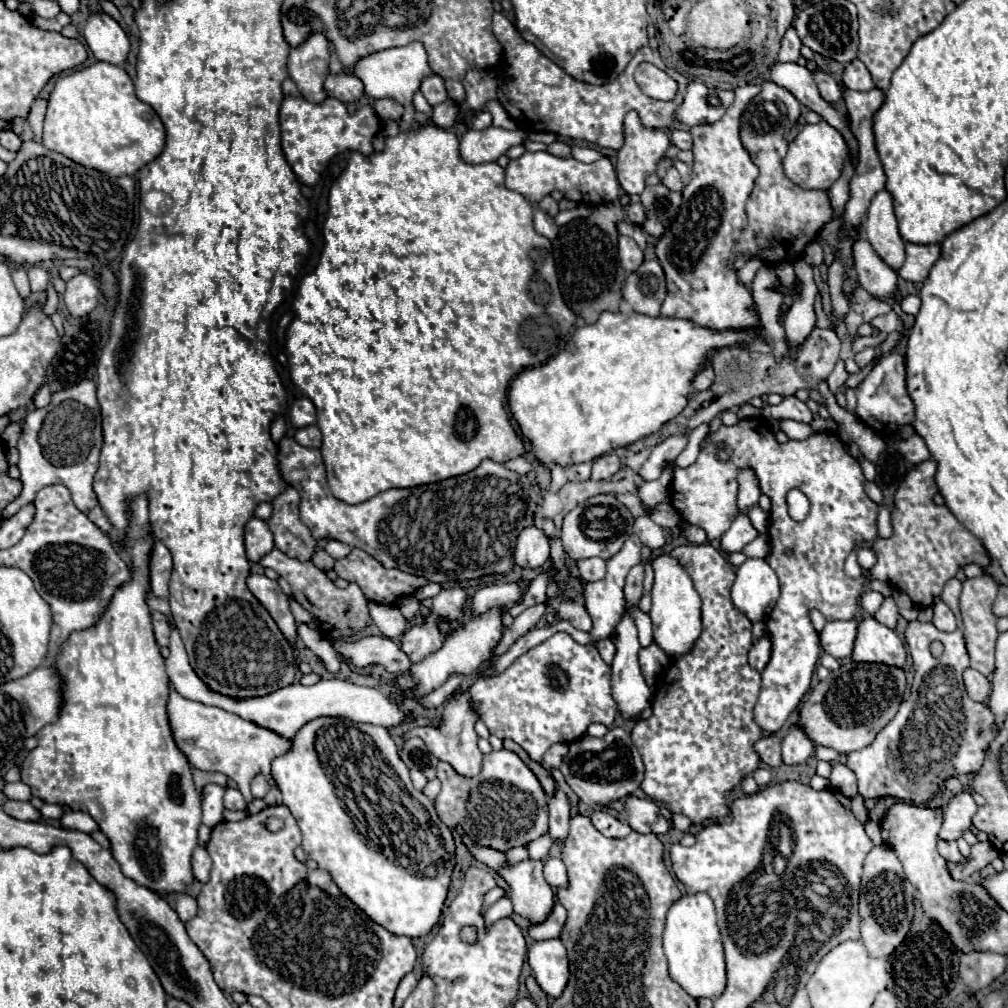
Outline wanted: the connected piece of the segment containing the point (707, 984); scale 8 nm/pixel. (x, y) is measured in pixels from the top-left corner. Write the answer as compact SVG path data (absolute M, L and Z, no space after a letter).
M708 894L682 896L668 912L664 928L664 952L670 964L670 978L694 998L718 998L726 988L724 950L716 924L716 910Z

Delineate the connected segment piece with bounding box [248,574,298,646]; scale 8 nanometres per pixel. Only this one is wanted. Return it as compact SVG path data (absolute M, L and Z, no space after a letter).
M250 574L248 588L260 600L260 604L270 612L270 616L276 620L276 624L282 630L282 634L286 636L286 640L292 646L296 646L296 640L298 640L296 620L288 608L288 596L280 590L278 582L266 578L264 574Z

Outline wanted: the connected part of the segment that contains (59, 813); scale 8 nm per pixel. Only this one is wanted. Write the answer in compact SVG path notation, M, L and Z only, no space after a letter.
M44 804L44 806L40 808L40 812L42 812L42 816L44 816L46 820L58 820L58 818L62 818L66 812L70 812L70 808L68 808L68 806L60 806L60 804Z

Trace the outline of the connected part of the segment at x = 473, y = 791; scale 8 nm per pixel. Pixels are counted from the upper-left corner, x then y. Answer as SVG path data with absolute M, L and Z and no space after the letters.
M492 750L490 754L484 754L484 762L482 762L482 770L478 776L466 778L460 776L448 762L438 762L436 766L436 776L442 782L442 790L434 800L436 812L440 816L440 820L448 826L448 828L456 828L462 826L462 830L466 832L466 836L474 838L474 842L478 846L484 848L494 848L500 852L508 852L510 848L516 846L526 846L532 840L544 836L548 832L548 802L546 802L546 792L540 786L538 778L534 776L534 772L510 750Z

